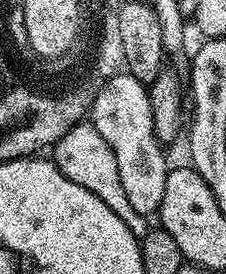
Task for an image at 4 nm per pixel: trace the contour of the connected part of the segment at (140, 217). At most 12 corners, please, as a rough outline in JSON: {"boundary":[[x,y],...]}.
{"boundary":[[90,121],[61,136],[53,164],[140,239],[148,215],[125,197],[113,150]]}

